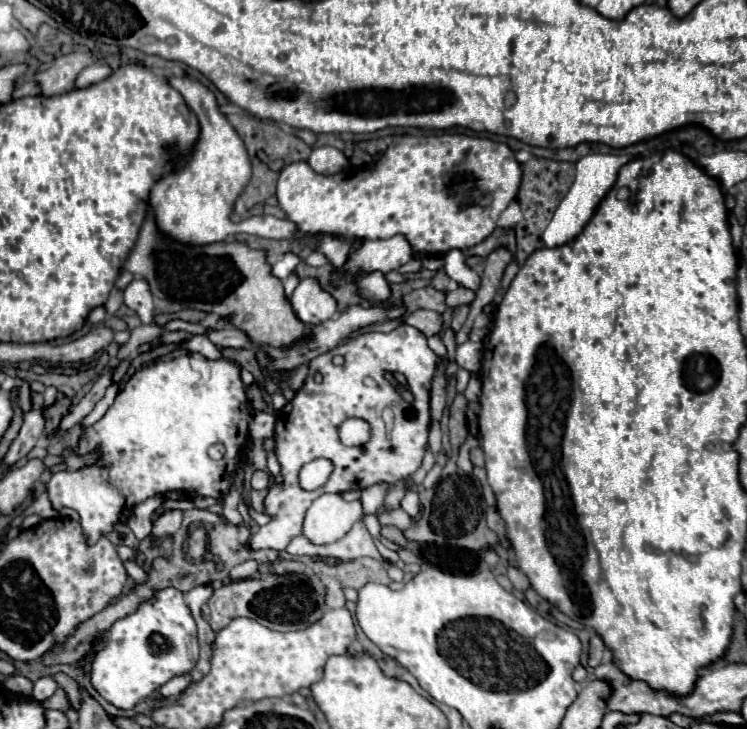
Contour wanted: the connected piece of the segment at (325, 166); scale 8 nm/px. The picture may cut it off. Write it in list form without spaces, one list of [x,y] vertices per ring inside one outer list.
[[[318,146],[312,150],[308,164],[318,172],[318,174],[338,174],[342,170],[346,170],[348,158],[344,156],[342,150],[332,148],[332,146]]]

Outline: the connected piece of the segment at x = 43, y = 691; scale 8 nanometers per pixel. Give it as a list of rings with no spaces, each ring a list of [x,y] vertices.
[[[44,676],[44,678],[40,678],[40,680],[36,680],[36,682],[34,682],[34,692],[32,692],[32,698],[34,698],[34,700],[38,700],[38,702],[48,700],[48,698],[56,692],[56,688],[58,688],[58,684],[54,682],[54,678]]]

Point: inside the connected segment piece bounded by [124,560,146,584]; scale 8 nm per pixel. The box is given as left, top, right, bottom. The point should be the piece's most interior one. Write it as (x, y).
(132, 568)

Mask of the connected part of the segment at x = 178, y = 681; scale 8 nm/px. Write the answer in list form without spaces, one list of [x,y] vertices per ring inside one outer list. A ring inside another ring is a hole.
[[[182,674],[182,676],[176,676],[176,678],[172,678],[170,682],[166,682],[156,694],[160,696],[160,698],[170,698],[170,696],[180,696],[180,692],[190,684],[192,680],[190,680],[190,676],[188,674]]]

